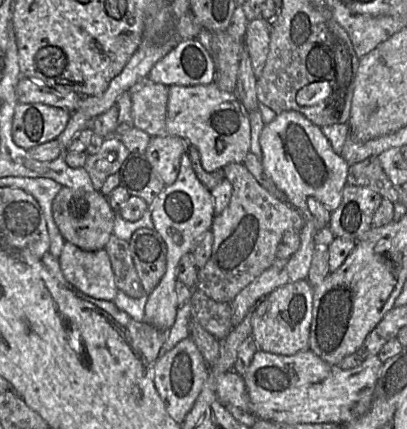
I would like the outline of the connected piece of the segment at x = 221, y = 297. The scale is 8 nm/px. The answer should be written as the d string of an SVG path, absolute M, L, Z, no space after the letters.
M230 163L223 168L225 173L225 178L232 184L233 191L230 203L228 206L220 213L215 215L210 231L213 234L213 245L212 252L207 263L199 269L198 271L198 281L195 289L202 291L211 299L217 302L230 303L236 295L243 290L247 285L249 285L255 278L257 278L260 274L262 274L268 267L272 265L272 263L277 259L276 251L277 246L286 231L289 230L297 230L300 231L304 225L304 218L299 211L294 209L287 202L283 202L272 195L267 189L265 189L251 174L251 172L246 168L243 163Z

